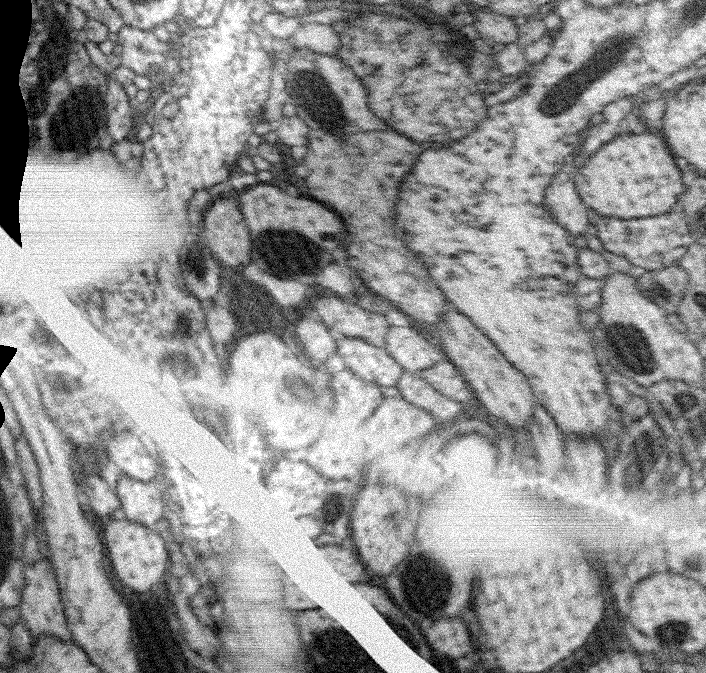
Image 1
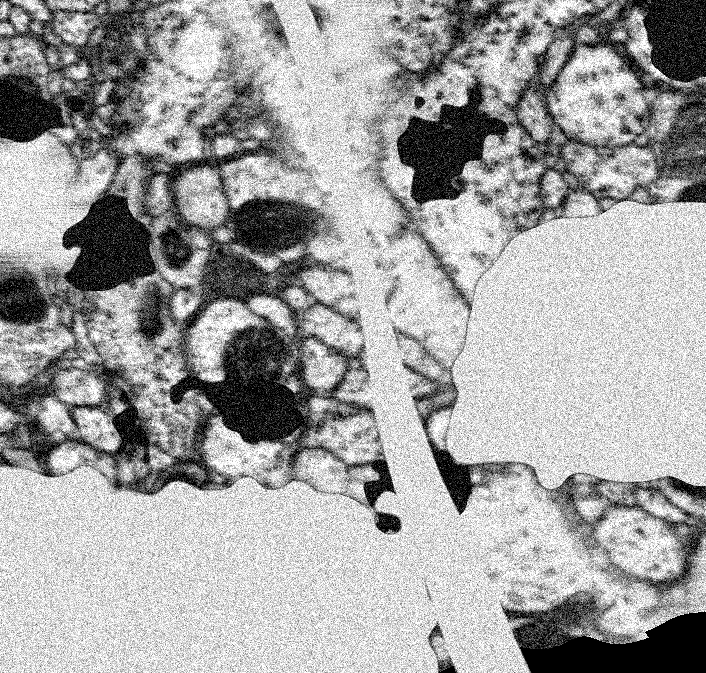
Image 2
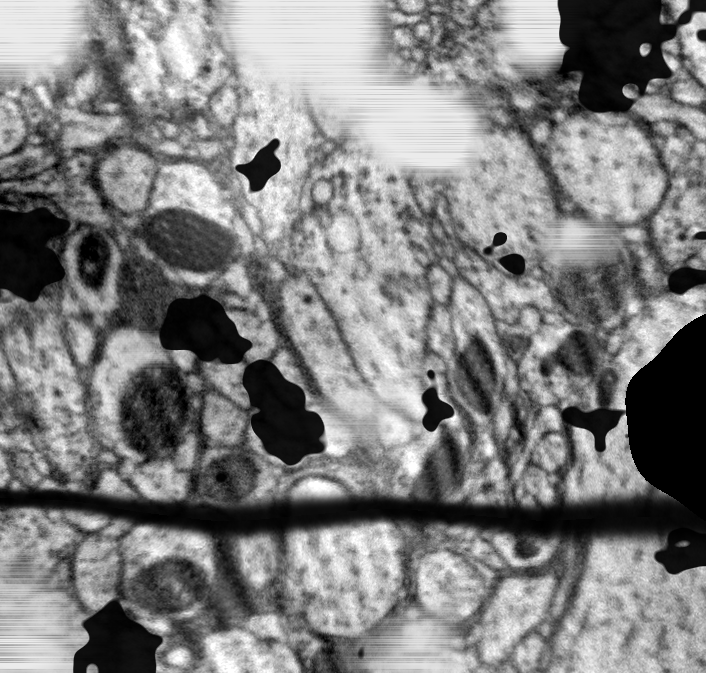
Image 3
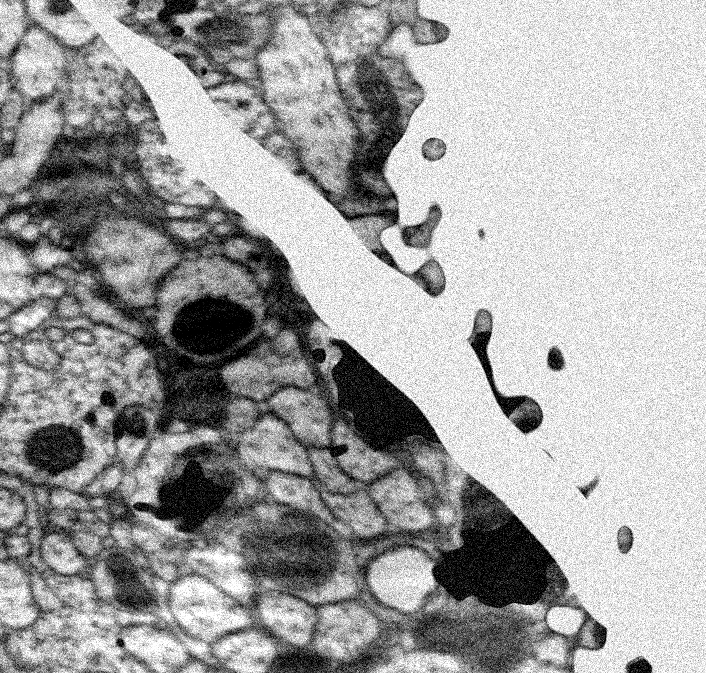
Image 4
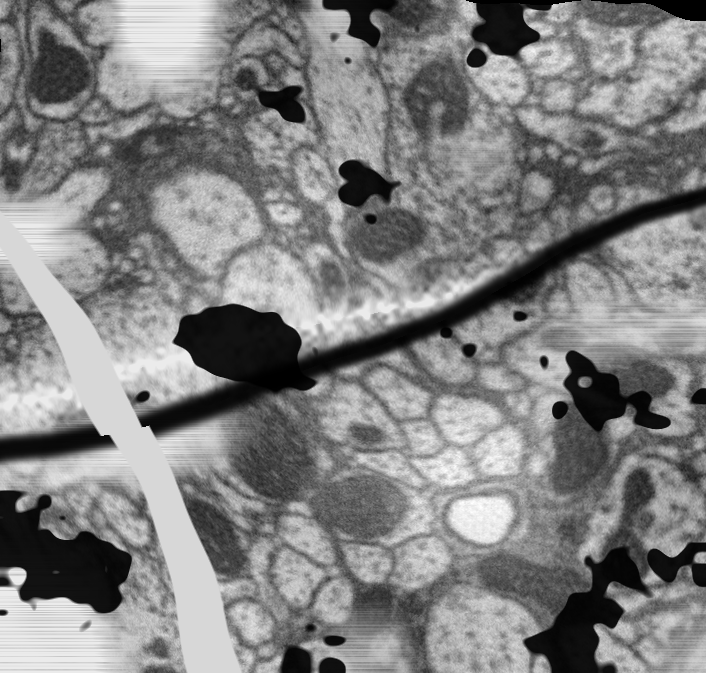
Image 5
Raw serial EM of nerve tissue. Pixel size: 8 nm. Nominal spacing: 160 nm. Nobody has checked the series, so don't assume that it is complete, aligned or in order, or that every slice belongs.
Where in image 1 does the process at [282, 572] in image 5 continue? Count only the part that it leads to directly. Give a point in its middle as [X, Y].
[291, 492]

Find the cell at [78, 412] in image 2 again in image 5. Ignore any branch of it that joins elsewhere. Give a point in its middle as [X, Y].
[128, 519]

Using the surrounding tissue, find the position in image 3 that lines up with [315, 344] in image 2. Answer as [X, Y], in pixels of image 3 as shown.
[209, 391]

